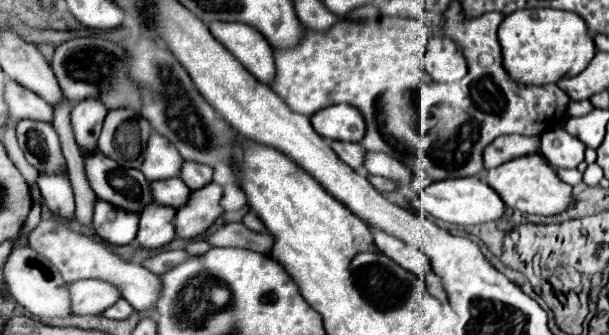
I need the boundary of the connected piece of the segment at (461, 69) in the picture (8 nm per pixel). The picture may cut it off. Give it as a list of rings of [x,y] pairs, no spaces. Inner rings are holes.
[[[433,36],[429,40],[423,64],[435,82],[455,82],[467,74],[467,62],[459,44],[447,36]]]

